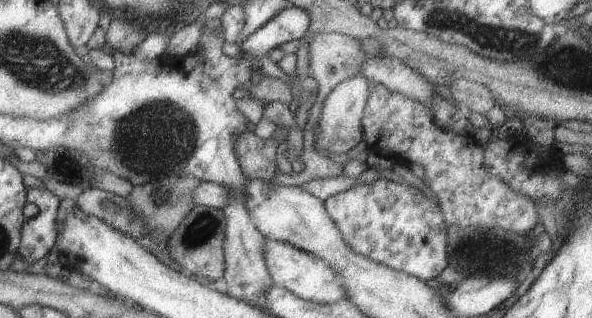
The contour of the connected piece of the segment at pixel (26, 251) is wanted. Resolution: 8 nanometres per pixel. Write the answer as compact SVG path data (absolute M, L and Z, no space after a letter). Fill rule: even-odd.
M26 187L26 201L38 207L38 215L32 219L26 219L26 223L22 225L18 255L26 261L36 263L44 255L48 255L52 247L58 243L56 211L58 211L60 199L46 189Z

